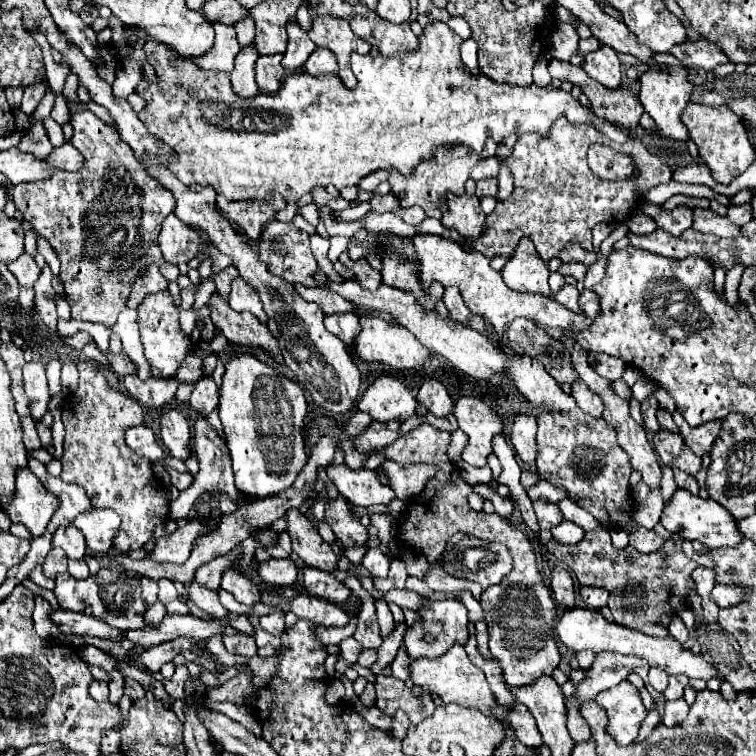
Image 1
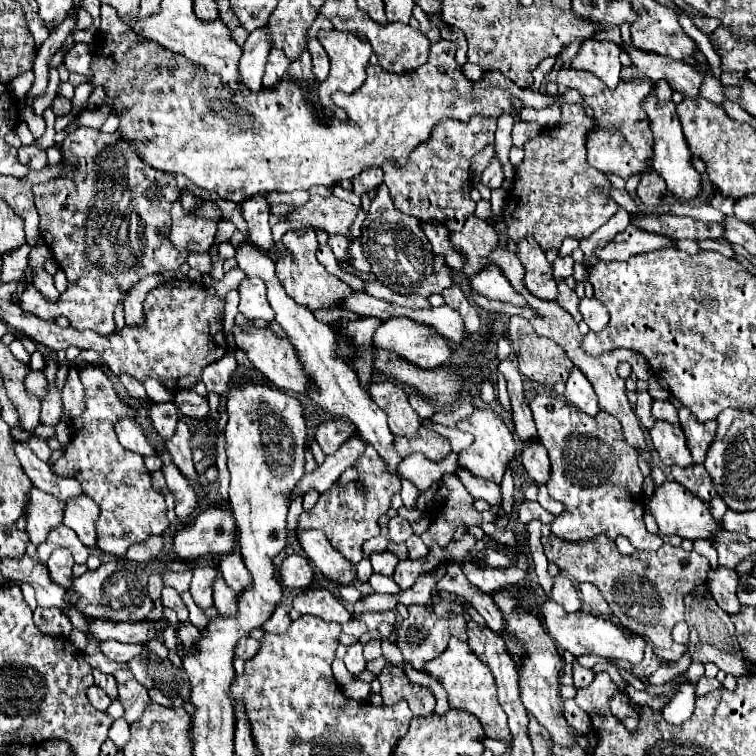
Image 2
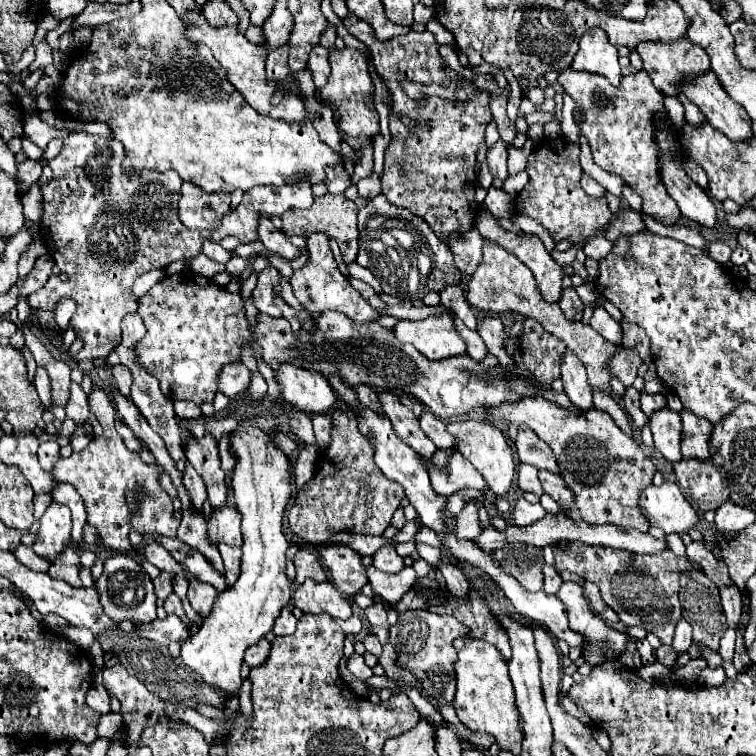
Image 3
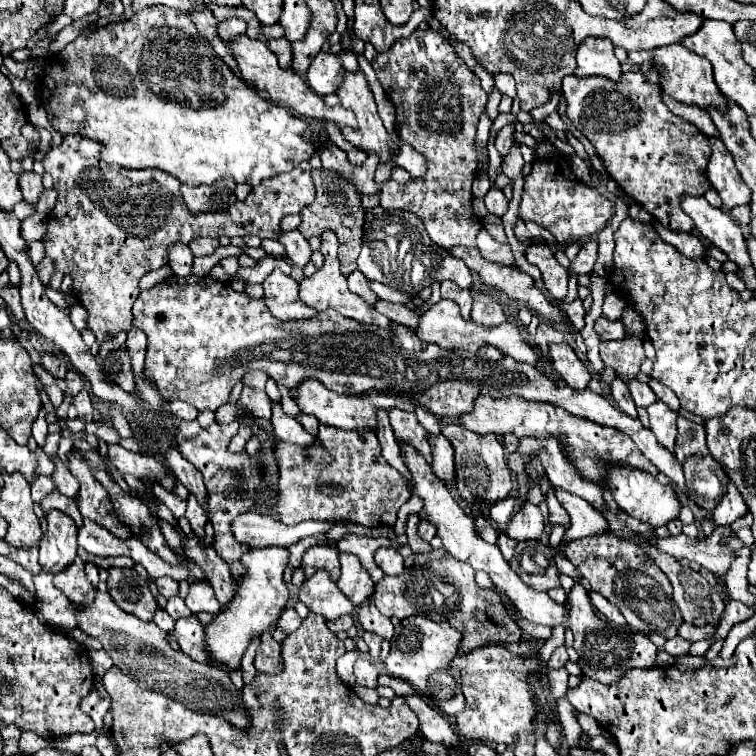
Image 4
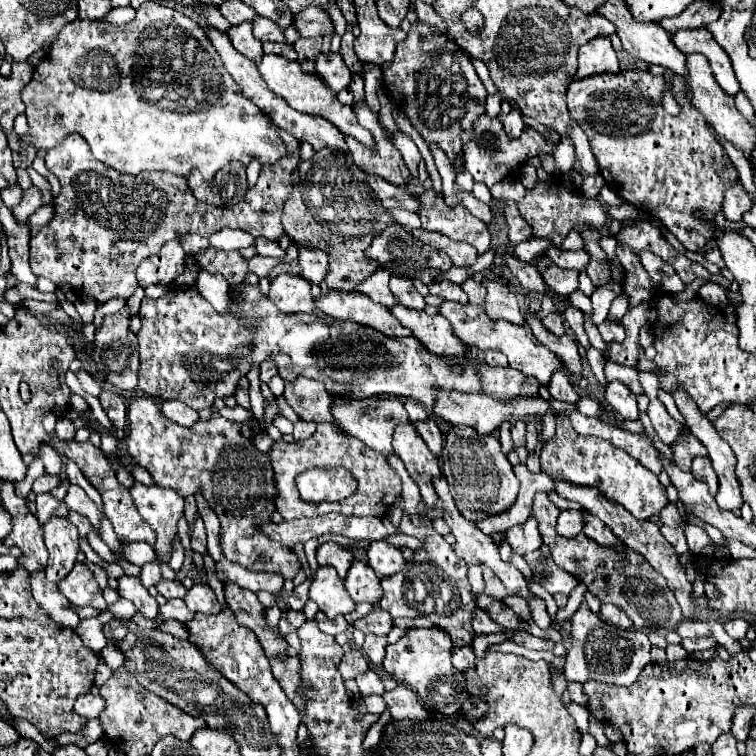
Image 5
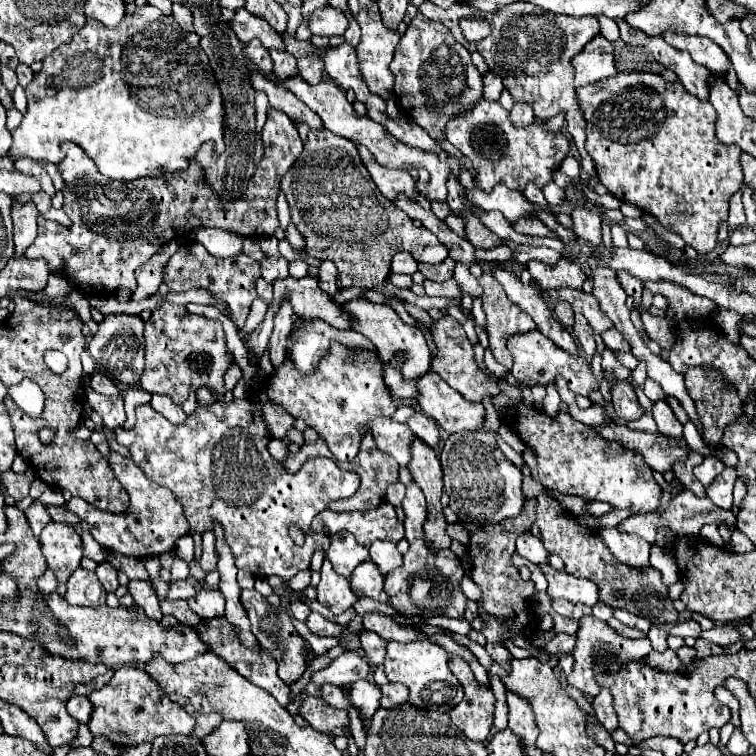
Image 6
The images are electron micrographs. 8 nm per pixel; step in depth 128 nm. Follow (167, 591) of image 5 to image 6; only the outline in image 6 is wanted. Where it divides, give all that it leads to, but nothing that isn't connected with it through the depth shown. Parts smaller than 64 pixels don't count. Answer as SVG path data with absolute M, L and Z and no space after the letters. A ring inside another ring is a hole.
M178 580L178 582L170 584L166 598L170 598L170 600L188 600L194 594L196 594L194 586L190 586L186 580Z

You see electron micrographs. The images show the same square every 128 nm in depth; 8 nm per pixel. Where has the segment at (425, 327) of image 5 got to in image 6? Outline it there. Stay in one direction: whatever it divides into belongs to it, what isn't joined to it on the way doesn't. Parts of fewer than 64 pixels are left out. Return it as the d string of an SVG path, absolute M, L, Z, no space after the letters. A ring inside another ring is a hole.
M444 314L440 320L434 320L430 326L426 326L426 330L430 332L436 344L436 356L432 356L432 362L430 362L432 372L440 374L452 388L456 388L466 400L472 400L472 402L480 402L482 394L496 396L500 392L498 384L492 382L486 374L482 374L478 364L474 362L472 344L468 342L466 332L462 330L462 324L458 320L454 320L450 314Z

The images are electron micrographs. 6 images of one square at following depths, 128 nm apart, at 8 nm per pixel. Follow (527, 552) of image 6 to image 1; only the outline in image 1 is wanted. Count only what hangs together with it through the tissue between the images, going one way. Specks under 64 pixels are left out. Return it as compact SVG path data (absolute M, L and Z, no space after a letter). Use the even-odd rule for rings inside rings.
M536 500L534 502L534 512L536 512L536 518L538 518L540 530L550 530L552 526L558 526L564 520L558 504L552 504L552 502Z

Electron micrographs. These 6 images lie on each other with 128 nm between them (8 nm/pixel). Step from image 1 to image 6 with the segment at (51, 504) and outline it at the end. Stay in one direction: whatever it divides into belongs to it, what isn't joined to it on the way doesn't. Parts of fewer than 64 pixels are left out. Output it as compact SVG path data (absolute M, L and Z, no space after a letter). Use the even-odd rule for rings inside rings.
M50 522L40 534L40 542L48 568L54 572L56 580L64 586L68 576L80 566L80 558L82 558L80 536L68 524Z

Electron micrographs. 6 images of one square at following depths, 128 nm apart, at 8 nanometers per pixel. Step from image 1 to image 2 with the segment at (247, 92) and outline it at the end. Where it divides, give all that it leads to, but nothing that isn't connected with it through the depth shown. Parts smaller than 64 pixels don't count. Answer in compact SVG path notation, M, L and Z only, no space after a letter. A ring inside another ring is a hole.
M264 28L254 30L242 46L240 84L244 84L252 92L258 92L262 88L264 64L266 64L266 56L268 56L270 48L272 46L270 46L268 34L264 32Z

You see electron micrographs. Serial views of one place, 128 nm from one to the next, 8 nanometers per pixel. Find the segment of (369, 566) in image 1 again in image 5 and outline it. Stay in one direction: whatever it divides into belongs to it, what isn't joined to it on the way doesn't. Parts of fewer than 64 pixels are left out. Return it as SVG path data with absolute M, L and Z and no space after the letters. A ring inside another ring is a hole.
M372 542L368 548L368 560L370 568L376 572L376 576L392 576L396 572L402 572L406 566L406 560L402 556L400 548L394 548L386 542Z

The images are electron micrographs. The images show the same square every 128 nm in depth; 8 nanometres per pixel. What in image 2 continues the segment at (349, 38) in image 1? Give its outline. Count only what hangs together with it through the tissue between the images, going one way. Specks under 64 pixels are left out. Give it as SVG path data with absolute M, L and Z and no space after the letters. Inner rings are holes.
M320 30L318 40L324 46L326 54L330 56L330 76L320 84L320 102L326 108L334 108L330 94L340 92L354 92L358 90L364 80L366 72L364 66L372 54L372 46L368 40L354 36L352 32L340 30Z

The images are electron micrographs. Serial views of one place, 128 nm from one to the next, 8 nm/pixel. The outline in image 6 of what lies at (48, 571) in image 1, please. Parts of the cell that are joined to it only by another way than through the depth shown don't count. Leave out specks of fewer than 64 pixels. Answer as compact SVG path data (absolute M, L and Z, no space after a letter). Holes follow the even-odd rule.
M78 566L68 578L68 590L66 590L64 598L68 600L68 604L104 606L106 604L106 590L102 588L102 584L94 572Z

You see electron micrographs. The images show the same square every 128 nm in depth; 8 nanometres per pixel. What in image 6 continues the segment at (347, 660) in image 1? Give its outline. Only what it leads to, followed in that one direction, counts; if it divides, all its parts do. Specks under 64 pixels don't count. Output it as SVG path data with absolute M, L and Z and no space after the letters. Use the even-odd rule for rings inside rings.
M358 680L358 682L352 684L350 702L360 708L362 720L370 718L380 708L380 698L382 698L382 692L380 692L380 688L374 682Z

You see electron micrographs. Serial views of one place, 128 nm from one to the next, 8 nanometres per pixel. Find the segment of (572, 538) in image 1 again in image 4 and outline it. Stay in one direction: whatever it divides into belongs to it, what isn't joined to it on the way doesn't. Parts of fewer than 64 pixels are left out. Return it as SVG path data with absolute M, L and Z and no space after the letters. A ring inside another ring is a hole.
M482 394L476 404L474 410L462 418L462 426L472 430L472 432L480 432L480 434L516 434L518 438L522 436L534 436L534 438L548 438L554 436L562 448L562 452L568 458L568 464L574 466L574 470L584 476L584 480L594 482L596 486L602 488L602 498L604 504L608 506L608 510L612 514L620 514L622 508L616 504L610 488L606 486L606 466L630 466L630 468L638 468L644 472L650 472L652 476L658 474L656 466L636 448L636 444L632 444L632 440L628 440L628 436L624 436L624 432L616 430L616 428L608 428L578 416L572 416L568 412L564 412L562 408L554 406L554 404L546 404L546 402L528 402L524 398L492 398Z

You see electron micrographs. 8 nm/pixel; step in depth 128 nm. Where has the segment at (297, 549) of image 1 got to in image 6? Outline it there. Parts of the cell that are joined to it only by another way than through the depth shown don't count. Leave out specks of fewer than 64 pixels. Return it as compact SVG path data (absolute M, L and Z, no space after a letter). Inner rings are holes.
M370 560L362 562L350 576L352 590L358 598L372 598L378 602L388 602L388 594L384 592L384 576Z

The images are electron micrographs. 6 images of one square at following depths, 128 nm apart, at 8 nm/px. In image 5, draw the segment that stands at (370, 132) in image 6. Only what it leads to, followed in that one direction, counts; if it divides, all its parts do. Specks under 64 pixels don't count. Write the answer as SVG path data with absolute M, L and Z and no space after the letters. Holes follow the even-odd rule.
M264 54L260 62L256 62L258 72L262 74L262 78L266 80L268 88L276 94L282 96L294 110L304 112L304 114L312 114L312 116L320 116L326 118L328 122L332 122L342 134L356 138L358 142L366 144L368 148L374 150L374 140L370 136L368 130L364 130L356 120L354 120L354 110L350 106L344 106L336 100L334 92L328 92L328 88L324 88L324 84L320 84L320 78L316 74L306 74L300 72L300 64L298 62L290 62L284 56L278 54Z

